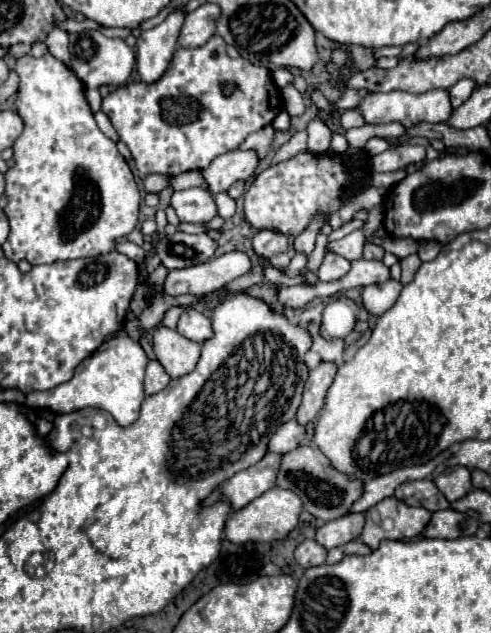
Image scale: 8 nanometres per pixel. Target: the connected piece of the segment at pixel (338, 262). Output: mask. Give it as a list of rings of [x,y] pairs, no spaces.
[[[327,253],[323,263],[317,269],[317,279],[319,281],[337,281],[349,271],[349,267],[351,267],[351,263],[347,259],[341,259],[341,255]]]

